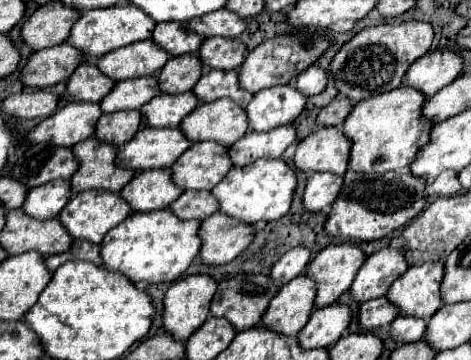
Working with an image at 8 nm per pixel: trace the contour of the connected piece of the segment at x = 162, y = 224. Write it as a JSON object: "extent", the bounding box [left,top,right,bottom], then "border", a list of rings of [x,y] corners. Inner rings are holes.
{"extent":[101,210,199,284],"border":[[[171,210],[133,212],[119,226],[109,230],[101,242],[103,268],[125,274],[133,284],[159,284],[177,280],[199,252],[199,222],[179,220]]]}

